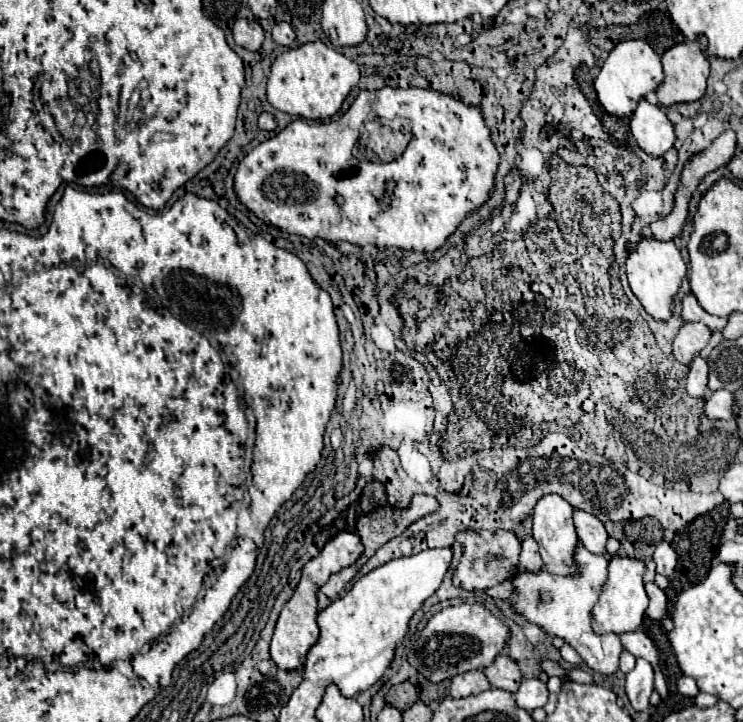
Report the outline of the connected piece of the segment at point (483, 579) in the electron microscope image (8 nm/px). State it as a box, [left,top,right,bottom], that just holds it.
[454,530,520,590]

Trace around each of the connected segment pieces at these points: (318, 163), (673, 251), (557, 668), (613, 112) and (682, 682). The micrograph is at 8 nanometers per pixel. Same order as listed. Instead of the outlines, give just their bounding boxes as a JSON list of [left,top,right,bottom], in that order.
[[234,86,500,252],[626,238,686,322],[542,660,568,682],[594,40,664,118],[678,676,700,698]]

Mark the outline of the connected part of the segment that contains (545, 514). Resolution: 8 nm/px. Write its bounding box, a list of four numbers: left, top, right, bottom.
[532,494,578,576]

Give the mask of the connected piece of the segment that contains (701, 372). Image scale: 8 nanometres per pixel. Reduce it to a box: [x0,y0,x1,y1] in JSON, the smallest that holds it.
[686,356,708,398]

